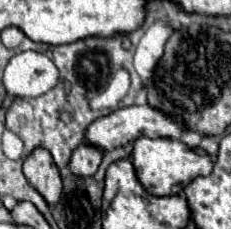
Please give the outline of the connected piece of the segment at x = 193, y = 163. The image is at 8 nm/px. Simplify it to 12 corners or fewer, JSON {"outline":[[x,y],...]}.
{"outline":[[139,137],[131,161],[151,195],[177,195],[213,169],[183,141]]}

